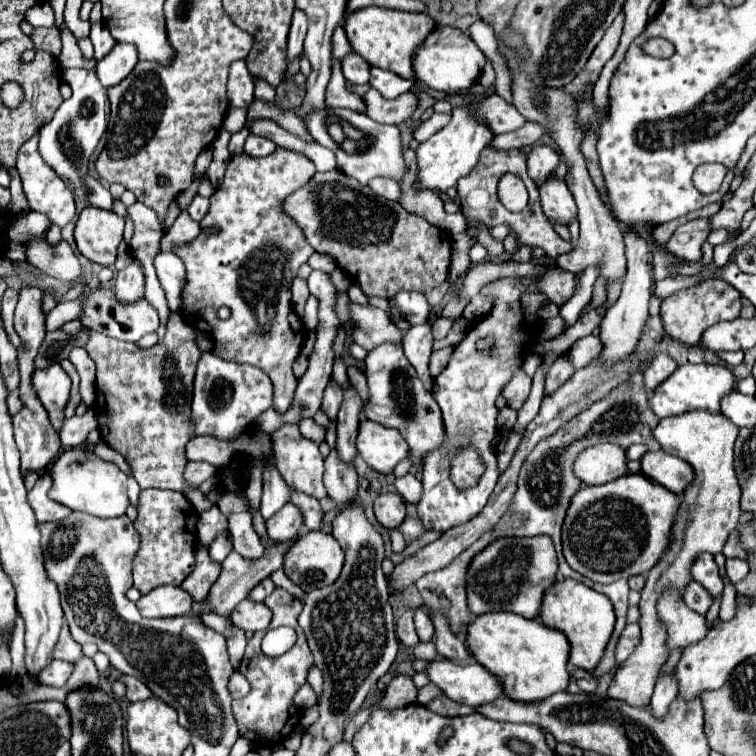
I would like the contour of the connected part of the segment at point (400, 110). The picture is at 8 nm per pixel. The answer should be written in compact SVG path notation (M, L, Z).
M369 89L363 95L363 101L365 101L365 113L371 119L379 123L391 123L391 125L399 125L405 119L409 119L417 107L417 97L411 91L389 101L383 99L377 89Z

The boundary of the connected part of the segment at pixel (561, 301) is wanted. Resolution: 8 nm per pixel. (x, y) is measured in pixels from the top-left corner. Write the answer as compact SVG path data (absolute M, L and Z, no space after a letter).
M553 268L539 277L537 291L545 293L551 303L561 307L569 301L575 289L575 275L563 269Z

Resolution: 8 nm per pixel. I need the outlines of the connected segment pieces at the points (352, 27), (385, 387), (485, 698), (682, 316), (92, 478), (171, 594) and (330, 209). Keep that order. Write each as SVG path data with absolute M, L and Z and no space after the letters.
M383 7L359 9L357 13L351 13L345 21L347 37L357 55L361 55L373 67L393 71L399 77L411 81L415 81L415 71L411 63L413 53L435 27L437 23L427 13L405 13L405 11L391 11Z
M383 343L369 351L367 359L367 385L371 393L371 403L369 407L363 409L365 417L385 425L385 427L397 427L403 439L409 443L409 451L417 457L423 459L433 449L439 449L445 437L443 423L441 423L441 409L435 403L433 395L425 391L421 385L413 365L407 361L403 353L403 345L395 343Z
M435 659L429 661L427 675L431 683L435 683L443 691L443 695L463 705L479 707L503 695L499 679L477 663L459 665L455 661Z
M709 279L695 287L675 291L671 297L667 297L661 303L659 315L663 321L663 329L669 337L679 339L687 345L697 345L699 337L703 335L703 331L707 327L721 323L721 321L729 321L733 317L739 317L739 313L741 313L741 293L721 279Z
M75 447L69 451L63 451L61 457L51 467L53 487L49 491L49 497L73 511L83 511L95 517L121 517L125 515L129 507L127 499L127 475L109 461L99 459L93 451Z
M177 585L157 587L137 601L137 607L143 617L187 615L191 613L191 605L193 605L193 597Z
M339 169L315 173L315 177L307 181L307 185L299 187L295 193L291 193L291 197L283 201L283 211L301 227L309 245L317 253L331 255L337 267L361 285L365 295L379 295L387 299L391 307L395 307L395 303L391 303L391 297L397 291L405 289L427 293L429 287L439 285L447 277L451 261L451 235L427 223L425 219L407 213L397 201L387 201L385 197L373 195L367 185L359 185L359 181L355 181L353 177L339 173Z

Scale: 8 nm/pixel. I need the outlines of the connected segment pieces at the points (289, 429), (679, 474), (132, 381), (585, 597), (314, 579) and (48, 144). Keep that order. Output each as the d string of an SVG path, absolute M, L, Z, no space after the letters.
M295 423L281 425L277 431L271 433L271 443L273 443L275 465L289 487L295 487L297 491L303 491L315 499L327 497L325 487L323 487L323 457L319 453L317 443L313 443L311 439L305 439L301 435L299 425L295 425Z
M649 451L641 459L641 473L659 481L669 491L681 495L683 489L695 479L691 465L665 451Z
M171 313L169 321L167 321L165 337L149 349L141 349L135 343L111 339L97 331L89 333L89 341L87 341L85 349L91 355L91 359L97 363L95 415L99 419L101 439L111 449L115 449L117 453L121 453L127 459L127 463L133 469L133 477L141 489L179 491L195 505L197 511L203 511L203 509L213 507L213 503L205 499L205 495L199 491L199 487L189 487L183 477L185 465L189 463L185 457L185 445L195 437L195 429L191 425L191 385L193 385L193 377L195 377L195 365L201 357L195 337L197 337L195 327L189 325L189 321L183 315Z
M573 579L557 581L547 589L539 617L547 627L561 631L569 639L571 643L569 663L573 667L595 671L605 653L607 641L611 639L611 633L615 629L615 609L611 607L611 601L605 595Z
M307 531L287 551L283 569L293 583L297 583L303 591L309 593L311 589L319 589L319 587L327 587L327 585L335 583L341 573L343 561L345 561L343 549L339 547L339 541L335 541L333 535L327 535L321 531Z
M65 69L63 81L71 87L73 95L61 103L51 123L41 127L41 139L39 139L39 153L43 155L45 163L55 169L63 179L71 181L75 195L89 201L89 205L97 209L113 209L113 195L87 173L89 157L95 151L99 139L103 137L107 123L109 123L109 99L107 89L99 83L95 71L91 69Z

